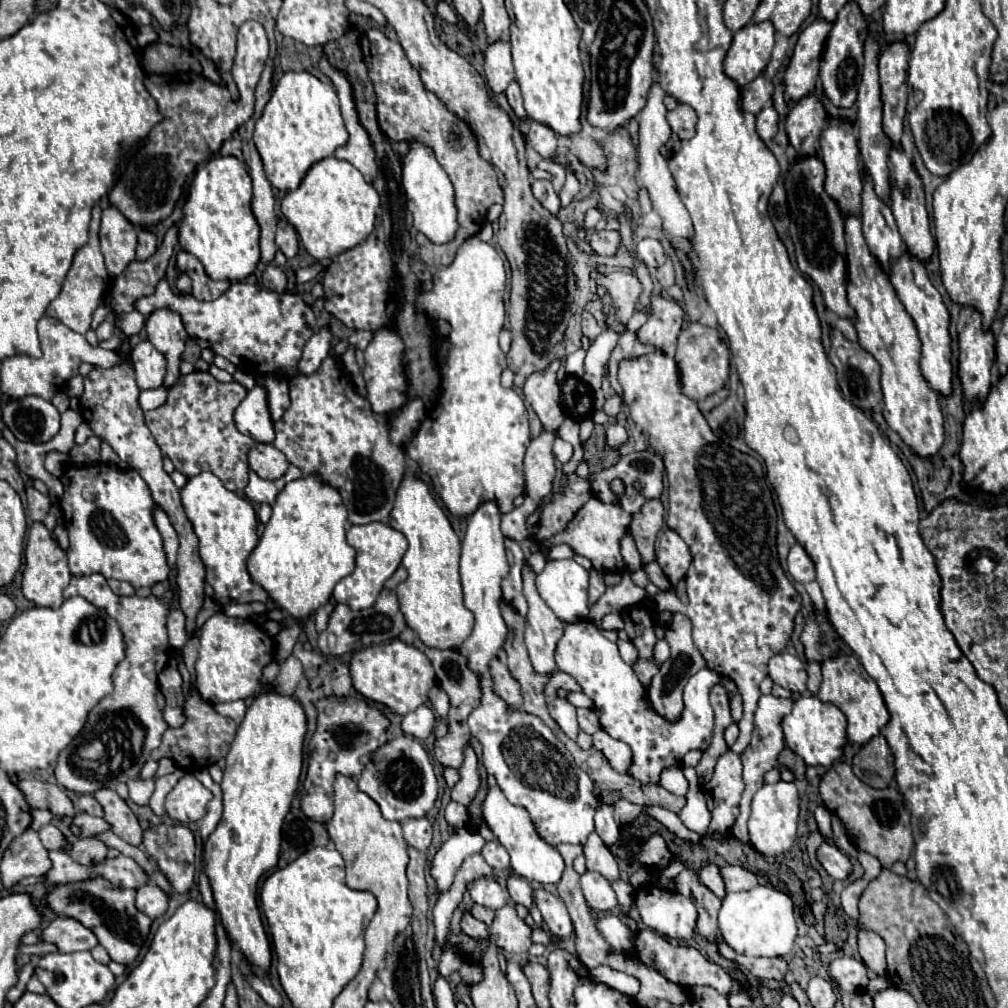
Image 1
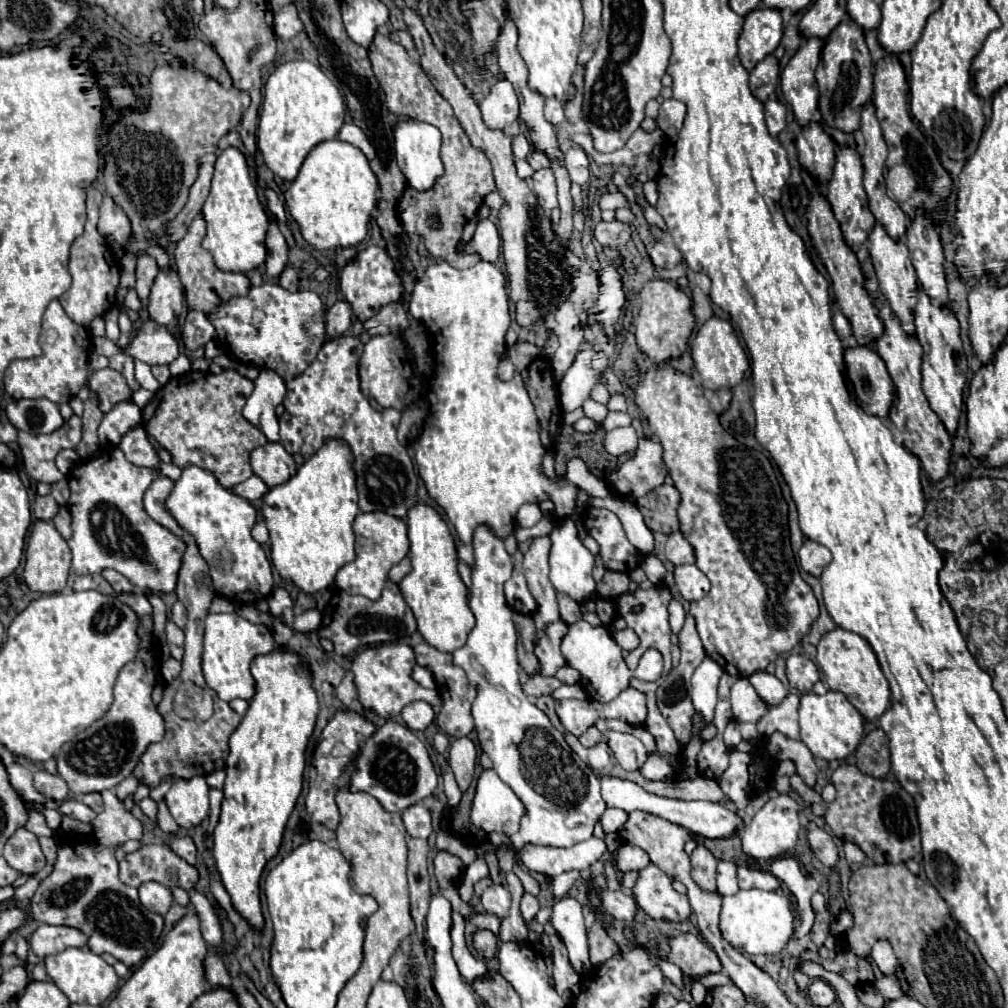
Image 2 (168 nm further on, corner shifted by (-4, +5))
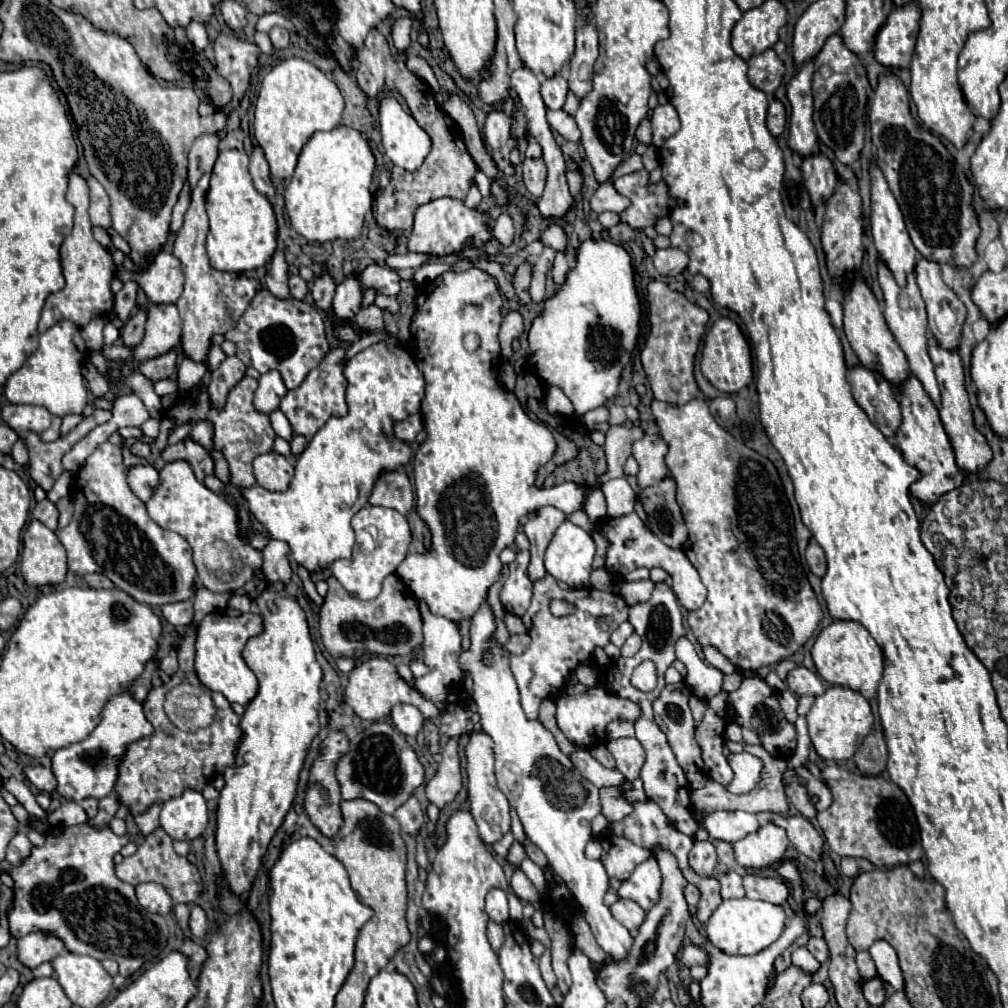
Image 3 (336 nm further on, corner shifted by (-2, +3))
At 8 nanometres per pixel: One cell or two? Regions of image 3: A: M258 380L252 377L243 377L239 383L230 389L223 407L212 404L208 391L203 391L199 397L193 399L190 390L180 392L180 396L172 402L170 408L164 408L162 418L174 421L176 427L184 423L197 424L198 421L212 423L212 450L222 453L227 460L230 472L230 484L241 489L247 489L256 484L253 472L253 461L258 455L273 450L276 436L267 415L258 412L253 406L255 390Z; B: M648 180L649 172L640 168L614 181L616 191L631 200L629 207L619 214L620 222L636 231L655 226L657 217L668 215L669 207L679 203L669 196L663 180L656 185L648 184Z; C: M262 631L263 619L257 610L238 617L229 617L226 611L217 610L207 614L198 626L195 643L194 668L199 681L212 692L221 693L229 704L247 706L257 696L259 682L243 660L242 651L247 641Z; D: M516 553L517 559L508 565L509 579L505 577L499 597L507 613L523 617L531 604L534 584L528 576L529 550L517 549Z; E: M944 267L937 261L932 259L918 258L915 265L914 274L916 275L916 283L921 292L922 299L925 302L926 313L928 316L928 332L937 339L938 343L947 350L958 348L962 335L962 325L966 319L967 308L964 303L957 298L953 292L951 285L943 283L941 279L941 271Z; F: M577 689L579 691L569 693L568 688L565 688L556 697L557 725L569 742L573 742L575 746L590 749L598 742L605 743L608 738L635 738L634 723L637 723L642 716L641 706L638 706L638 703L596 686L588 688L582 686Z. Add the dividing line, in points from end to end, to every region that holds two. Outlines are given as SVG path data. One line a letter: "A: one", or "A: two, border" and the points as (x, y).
A: one
B: one
C: one
D: one
E: one
F: two, border (633, 724), (624, 719), (613, 720), (605, 727), (605, 736), (607, 738)

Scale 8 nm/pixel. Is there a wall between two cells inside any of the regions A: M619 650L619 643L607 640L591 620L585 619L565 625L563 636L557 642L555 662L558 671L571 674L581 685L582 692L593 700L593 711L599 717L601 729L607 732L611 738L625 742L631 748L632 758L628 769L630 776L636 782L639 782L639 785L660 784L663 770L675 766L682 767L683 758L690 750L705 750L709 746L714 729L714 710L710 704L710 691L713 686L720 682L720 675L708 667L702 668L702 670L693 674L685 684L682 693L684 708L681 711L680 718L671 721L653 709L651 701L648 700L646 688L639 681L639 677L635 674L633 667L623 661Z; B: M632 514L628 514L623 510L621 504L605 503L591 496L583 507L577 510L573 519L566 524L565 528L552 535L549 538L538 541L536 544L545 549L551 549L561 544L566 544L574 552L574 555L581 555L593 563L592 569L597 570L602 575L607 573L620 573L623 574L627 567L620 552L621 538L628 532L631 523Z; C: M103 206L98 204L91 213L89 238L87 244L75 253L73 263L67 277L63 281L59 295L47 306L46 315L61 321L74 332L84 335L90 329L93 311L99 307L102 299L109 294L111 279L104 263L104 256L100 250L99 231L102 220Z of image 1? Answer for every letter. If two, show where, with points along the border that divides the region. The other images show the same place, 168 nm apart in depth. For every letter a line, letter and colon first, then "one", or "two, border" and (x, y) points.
A: one
B: one
C: one

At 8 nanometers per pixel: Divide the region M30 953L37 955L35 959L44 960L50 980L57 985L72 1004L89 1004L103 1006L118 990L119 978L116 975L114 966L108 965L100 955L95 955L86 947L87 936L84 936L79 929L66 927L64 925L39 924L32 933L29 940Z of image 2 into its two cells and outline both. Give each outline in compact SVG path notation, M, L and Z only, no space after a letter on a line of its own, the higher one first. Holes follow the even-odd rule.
M39 924L28 943L31 955L35 953L37 955L35 959L45 960L65 949L85 947L87 936L84 936L79 929L64 925Z
M88 947L65 949L44 960L50 980L57 985L72 1004L103 1006L118 990L119 978L114 966L108 965L100 955Z

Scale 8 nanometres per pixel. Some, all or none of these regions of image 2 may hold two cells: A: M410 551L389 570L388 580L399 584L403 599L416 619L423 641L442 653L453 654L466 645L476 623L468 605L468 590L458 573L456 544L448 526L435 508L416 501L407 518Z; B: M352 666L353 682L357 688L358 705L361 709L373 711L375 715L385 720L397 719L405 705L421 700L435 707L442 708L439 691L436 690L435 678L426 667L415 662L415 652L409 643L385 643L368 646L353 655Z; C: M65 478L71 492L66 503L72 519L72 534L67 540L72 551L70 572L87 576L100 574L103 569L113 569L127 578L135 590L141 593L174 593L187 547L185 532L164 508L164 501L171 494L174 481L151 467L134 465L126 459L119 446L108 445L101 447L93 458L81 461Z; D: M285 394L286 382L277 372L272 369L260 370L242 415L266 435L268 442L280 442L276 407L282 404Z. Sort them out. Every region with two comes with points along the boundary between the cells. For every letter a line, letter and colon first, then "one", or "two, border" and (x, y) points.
A: two, border (408, 555), (411, 569), (399, 584)
B: two, border (416, 664), (411, 667), (410, 675), (421, 685), (435, 690)
C: two, border (159, 473), (142, 494), (144, 510), (156, 522), (166, 526), (180, 537), (184, 537)
D: one

